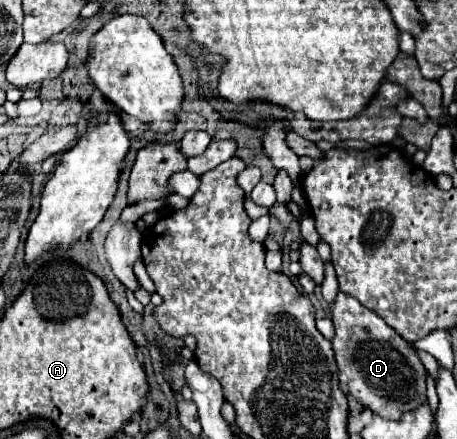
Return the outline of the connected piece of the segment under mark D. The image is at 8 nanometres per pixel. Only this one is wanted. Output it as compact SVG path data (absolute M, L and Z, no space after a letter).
M339 291L335 301L329 303L329 309L335 325L333 351L343 391L357 397L373 413L389 419L397 419L401 411L417 407L425 399L425 367L415 349L351 295Z

